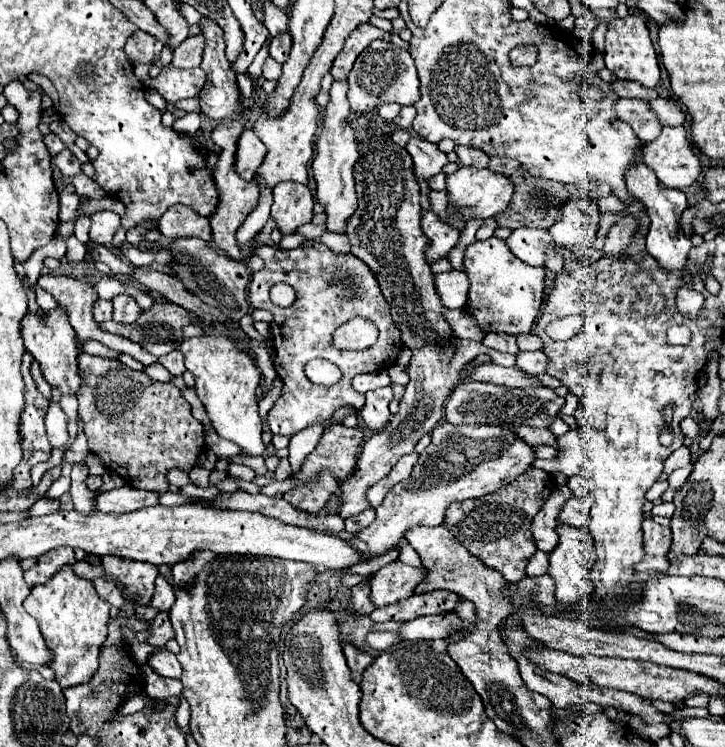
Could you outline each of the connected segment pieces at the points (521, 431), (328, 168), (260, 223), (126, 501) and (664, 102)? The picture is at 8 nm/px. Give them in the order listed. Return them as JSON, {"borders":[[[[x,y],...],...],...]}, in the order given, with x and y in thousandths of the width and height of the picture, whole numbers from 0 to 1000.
{"borders":[[[[716,570],[713,573],[713,584],[724,584],[724,589],[730,589],[730,594],[743,597],[743,594],[754,594],[763,600],[771,600],[768,594],[768,584],[757,576],[757,573],[732,573],[732,570]]],[[[462,107],[454,120],[454,139],[446,153],[446,171],[437,185],[437,206],[432,212],[432,238],[437,244],[437,268],[446,273],[451,295],[448,303],[454,311],[476,313],[479,297],[492,281],[492,260],[490,260],[490,241],[487,241],[487,220],[495,212],[490,177],[479,166],[481,155],[481,134],[479,134],[479,110]]],[[[360,244],[357,246],[360,252],[360,262],[357,262],[357,273],[354,278],[341,289],[338,300],[327,308],[327,321],[330,327],[341,327],[368,297],[371,292],[371,278],[374,278],[374,268],[377,268],[377,260],[374,260],[374,252],[366,252],[366,246]]],[[[181,651],[159,653],[134,664],[134,683],[153,688],[178,688],[200,677],[217,677],[217,675],[219,675],[219,661],[189,656]]],[[[906,131],[906,134],[898,134],[895,139],[906,150],[906,155],[912,155],[914,166],[920,166],[920,169],[942,169],[945,166],[945,150],[931,134]]]]}

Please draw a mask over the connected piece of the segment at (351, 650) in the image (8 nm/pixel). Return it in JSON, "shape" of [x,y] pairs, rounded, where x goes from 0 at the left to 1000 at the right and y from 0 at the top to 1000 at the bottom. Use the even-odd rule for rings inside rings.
{"shape":[[[481,859],[473,865],[473,873],[476,873],[479,889],[481,889],[484,900],[487,900],[487,910],[495,916],[495,913],[498,913],[498,902],[503,900],[503,894],[514,889],[514,878],[501,876],[498,870],[492,870],[492,867],[490,867],[487,862],[481,862]]]}

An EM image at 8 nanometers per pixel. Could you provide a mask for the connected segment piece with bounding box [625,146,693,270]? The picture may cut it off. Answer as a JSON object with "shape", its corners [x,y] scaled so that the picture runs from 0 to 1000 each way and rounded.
{"shape":[[[884,195],[876,203],[876,217],[873,222],[868,222],[868,228],[862,230],[862,246],[865,246],[865,257],[879,265],[890,278],[892,278],[892,289],[898,292],[898,303],[892,311],[892,337],[920,361],[939,361],[945,356],[948,340],[953,335],[953,321],[942,313],[939,305],[939,286],[950,278],[948,262],[939,254],[926,254],[926,252],[909,252],[909,241],[903,236],[903,230],[887,217],[887,203]]]}

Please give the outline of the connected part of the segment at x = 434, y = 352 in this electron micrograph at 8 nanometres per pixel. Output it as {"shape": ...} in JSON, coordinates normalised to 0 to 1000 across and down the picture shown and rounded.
{"shape":[[[625,450],[625,455],[619,452],[619,458],[614,458],[614,461],[586,461],[583,466],[570,469],[570,477],[564,482],[567,511],[561,514],[561,522],[550,538],[550,552],[542,554],[542,560],[531,568],[528,576],[517,578],[514,584],[509,584],[503,589],[490,632],[468,651],[470,669],[468,669],[465,688],[470,693],[481,693],[481,691],[490,691],[490,688],[512,680],[512,675],[503,667],[503,659],[514,648],[520,648],[528,637],[534,637],[539,632],[539,627],[550,618],[553,610],[567,608],[581,584],[592,581],[603,570],[603,565],[611,557],[611,541],[614,541],[617,530],[625,525],[625,519],[630,517],[628,506],[633,506],[636,493],[644,485],[650,485],[652,479],[658,479],[661,474],[666,474],[669,469],[672,466],[663,458],[636,455],[630,450]]]}

